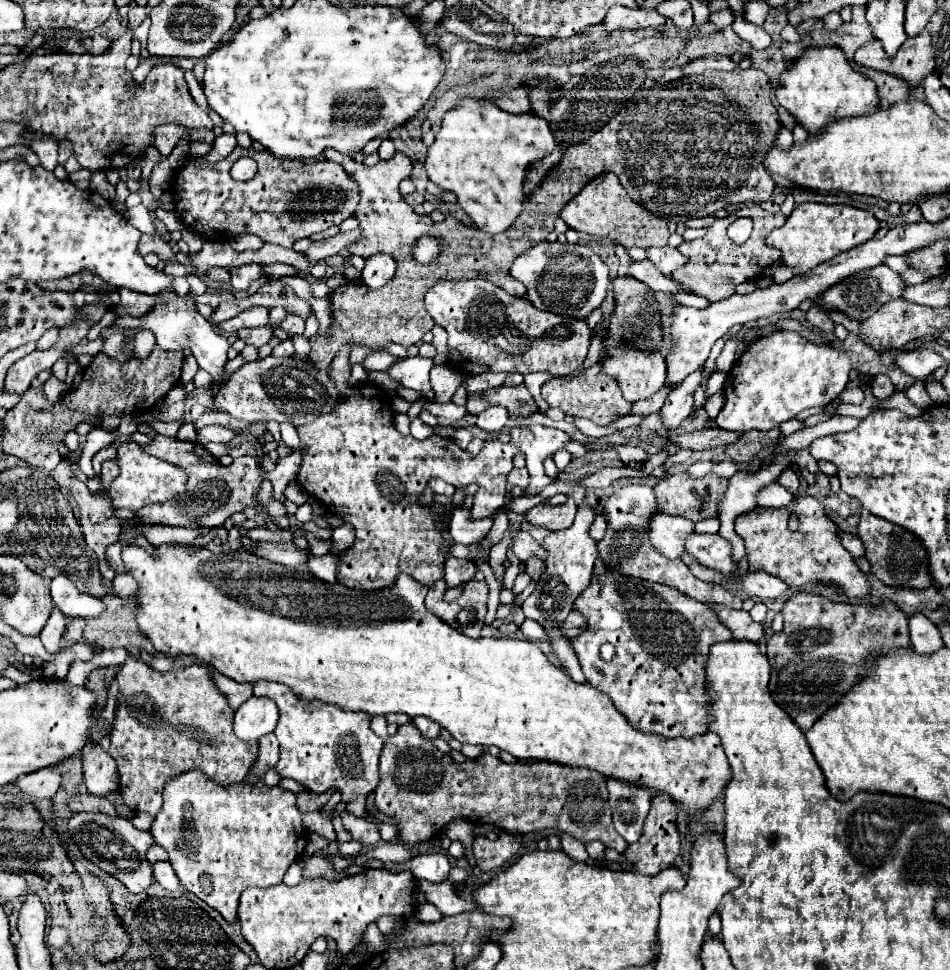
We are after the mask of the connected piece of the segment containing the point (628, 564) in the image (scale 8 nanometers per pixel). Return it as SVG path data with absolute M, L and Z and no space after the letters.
M626 485L618 489L604 505L604 519L606 519L606 535L598 541L598 557L604 561L604 565L610 571L622 571L622 575L636 577L636 579L646 579L654 583L668 585L682 595L688 595L700 603L718 603L724 607L732 609L742 609L742 597L734 595L728 587L724 585L714 585L714 583L704 583L692 575L688 565L682 559L668 559L656 551L648 539L648 519L650 515L656 515L656 495L652 487L648 485Z

